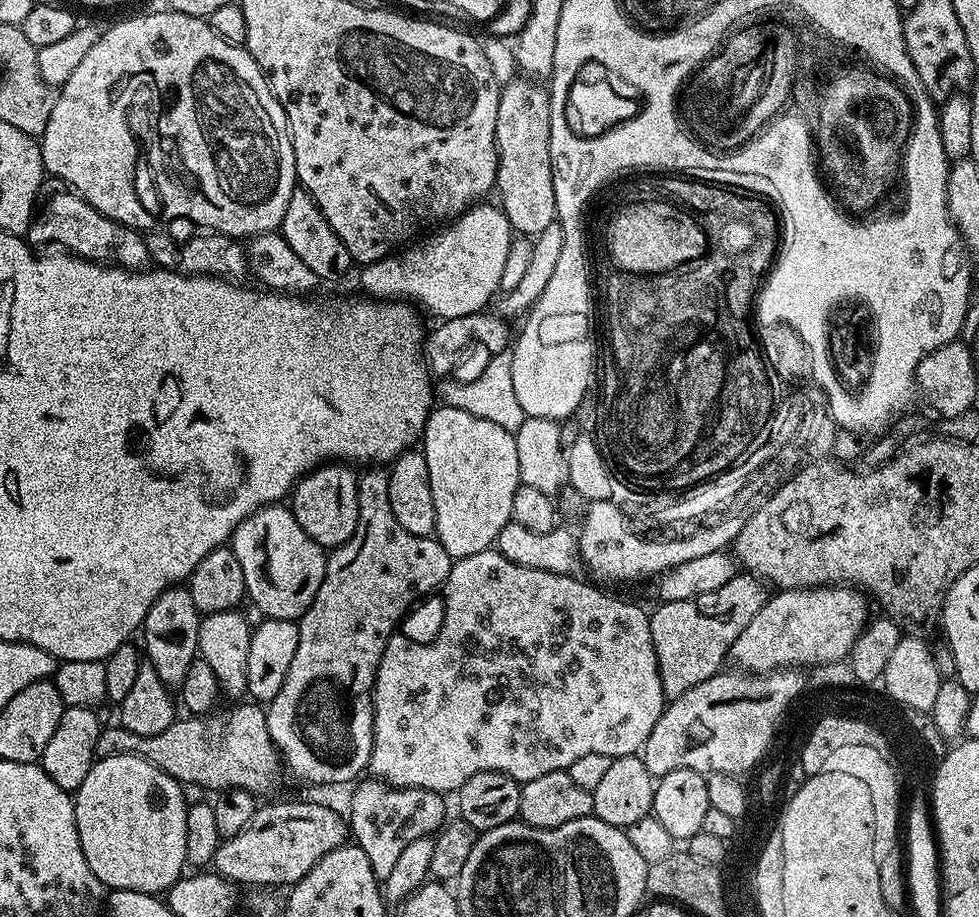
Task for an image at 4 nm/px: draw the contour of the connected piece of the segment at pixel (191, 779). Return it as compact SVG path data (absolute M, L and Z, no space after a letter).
M240 702L228 716L224 733L219 736L212 728L207 728L200 718L177 718L162 734L139 736L119 726L105 727L100 733L100 744L125 744L129 753L149 760L166 774L170 774L181 785L197 784L200 788L224 790L241 788L257 798L264 798L267 792L276 788L280 780L282 757L272 745L268 717L265 709L256 702Z

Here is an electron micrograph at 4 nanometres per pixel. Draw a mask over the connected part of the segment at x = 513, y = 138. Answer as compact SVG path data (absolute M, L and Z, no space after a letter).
M513 78L511 82L503 85L500 91L500 101L498 102L498 126L496 127L496 153L500 155L498 158L498 170L496 171L496 187L495 191L500 192L499 207L502 209L504 216L510 222L513 233L519 234L524 238L535 237L537 232L546 230L546 226L557 223L556 203L554 202L554 178L552 177L552 167L550 166L550 91L544 88L543 83L537 82L532 78Z

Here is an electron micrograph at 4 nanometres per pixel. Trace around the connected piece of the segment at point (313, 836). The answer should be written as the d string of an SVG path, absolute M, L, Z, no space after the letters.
M280 800L277 804L261 803L256 809L254 818L250 818L250 824L246 830L238 834L221 839L218 850L214 854L211 867L219 875L226 877L238 886L244 884L285 884L291 886L298 883L319 860L330 850L341 848L349 839L350 829L345 817L340 816L332 808L324 804L307 804L300 800Z

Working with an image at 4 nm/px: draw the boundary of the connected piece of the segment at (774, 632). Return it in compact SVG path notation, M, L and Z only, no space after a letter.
M819 586L812 588L785 588L777 591L775 594L769 595L767 602L762 606L762 610L758 610L758 614L754 614L754 618L750 618L750 623L746 626L746 630L742 630L742 634L738 634L738 638L734 638L732 643L732 651L730 660L737 669L747 671L749 668L771 668L774 664L787 664L789 661L818 661L836 659L851 642L856 634L856 629L864 628L861 623L861 617L864 611L870 608L869 601L866 599L865 593L856 586Z

